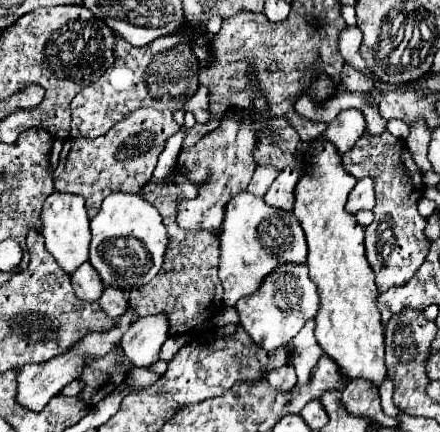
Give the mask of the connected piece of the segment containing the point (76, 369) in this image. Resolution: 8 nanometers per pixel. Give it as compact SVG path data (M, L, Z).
M132 306L126 308L126 312L118 318L120 322L112 328L112 330L104 330L104 332L92 332L86 334L80 342L76 342L76 346L72 350L68 350L68 354L60 354L48 362L42 364L26 364L20 368L18 374L18 402L30 410L40 412L48 400L52 396L56 396L66 384L70 384L72 380L80 378L84 372L84 362L88 362L88 358L104 358L104 354L108 354L108 350L114 350L120 344L120 338L124 336L124 330L128 330L128 326L136 320L132 318Z

